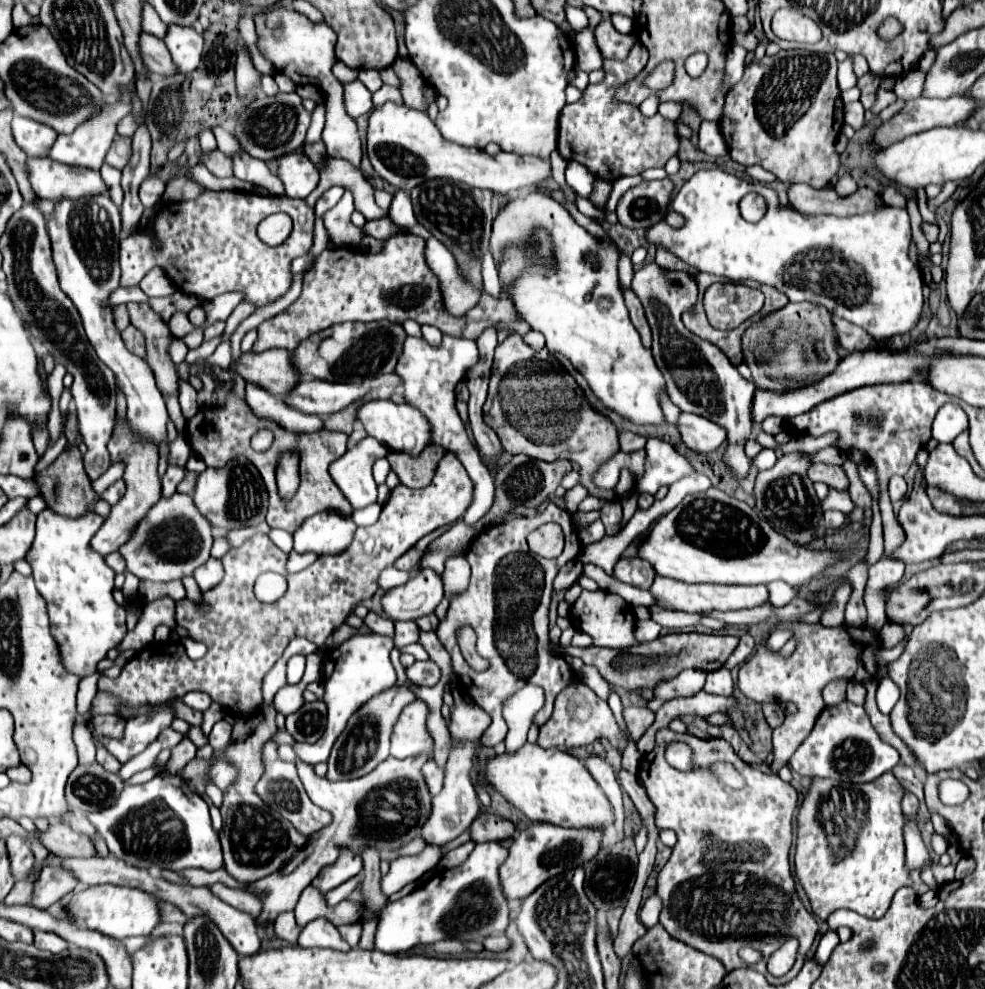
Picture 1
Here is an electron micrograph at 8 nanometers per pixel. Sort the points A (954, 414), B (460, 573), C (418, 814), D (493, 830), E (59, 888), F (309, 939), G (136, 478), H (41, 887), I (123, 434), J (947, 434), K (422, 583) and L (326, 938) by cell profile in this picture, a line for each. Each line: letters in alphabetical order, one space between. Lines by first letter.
A J
B
C
D
E H
F L
G I
K

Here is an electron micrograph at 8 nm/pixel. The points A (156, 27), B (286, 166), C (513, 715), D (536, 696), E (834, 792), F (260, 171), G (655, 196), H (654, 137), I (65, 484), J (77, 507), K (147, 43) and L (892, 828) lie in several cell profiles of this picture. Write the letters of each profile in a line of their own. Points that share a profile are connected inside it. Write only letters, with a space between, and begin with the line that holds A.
A
B
C D
E L
F
G
H
I J
K

